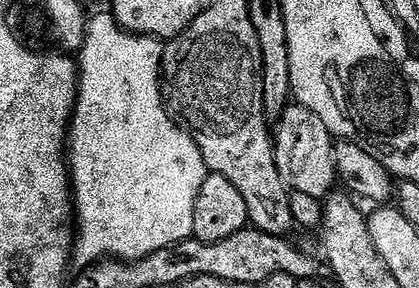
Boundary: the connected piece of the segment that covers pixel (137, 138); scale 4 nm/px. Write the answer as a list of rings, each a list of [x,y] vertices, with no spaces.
[[[112,16],[92,18],[87,27],[87,38],[78,56],[78,103],[74,111],[74,121],[70,126],[70,176],[74,181],[74,204],[78,222],[80,218],[78,241],[74,250],[84,250],[84,254],[88,254],[88,268],[109,256],[116,260],[139,260],[149,258],[151,254],[163,254],[171,251],[171,246],[176,246],[196,234],[196,209],[210,171],[202,152],[196,146],[195,139],[188,130],[178,125],[172,114],[172,118],[168,115],[168,110],[164,107],[164,94],[160,91],[160,46],[161,43],[155,38],[137,36],[121,28]]]

